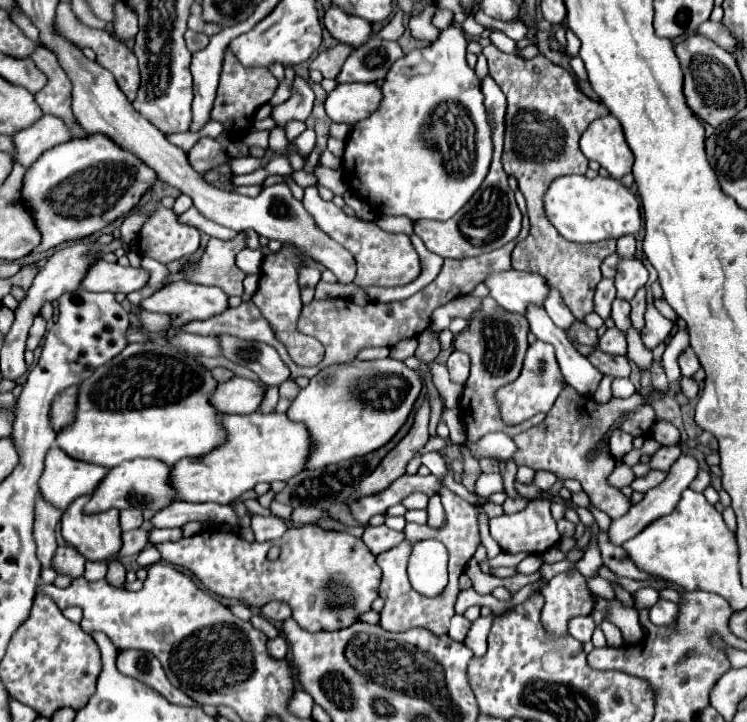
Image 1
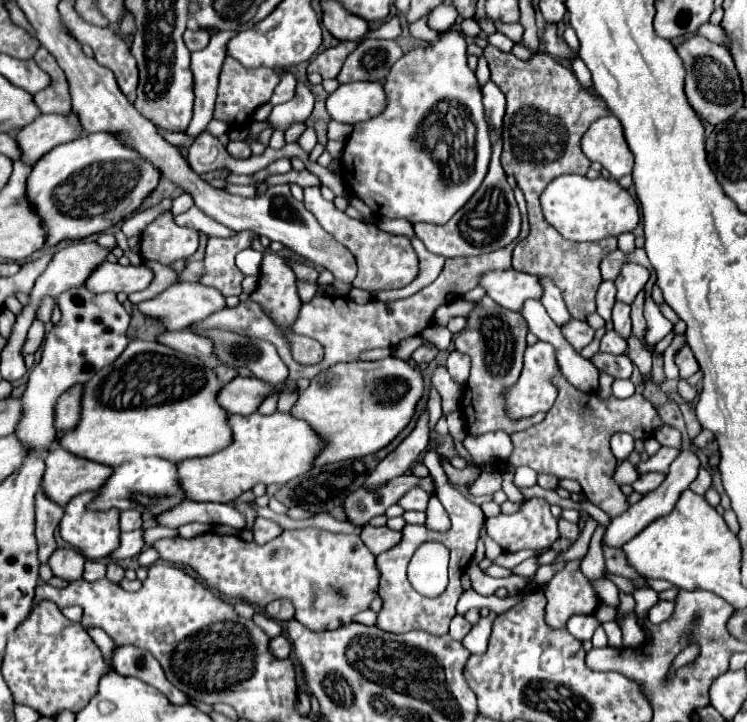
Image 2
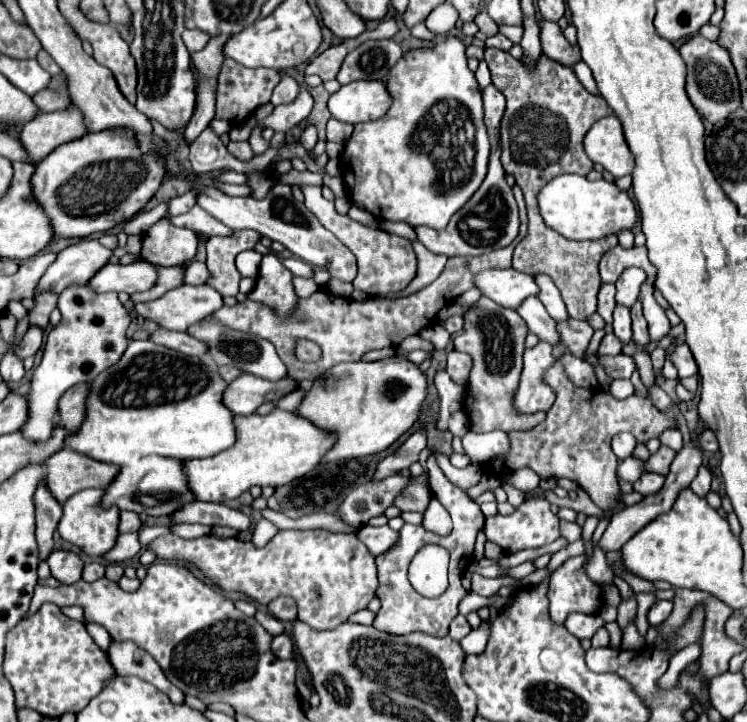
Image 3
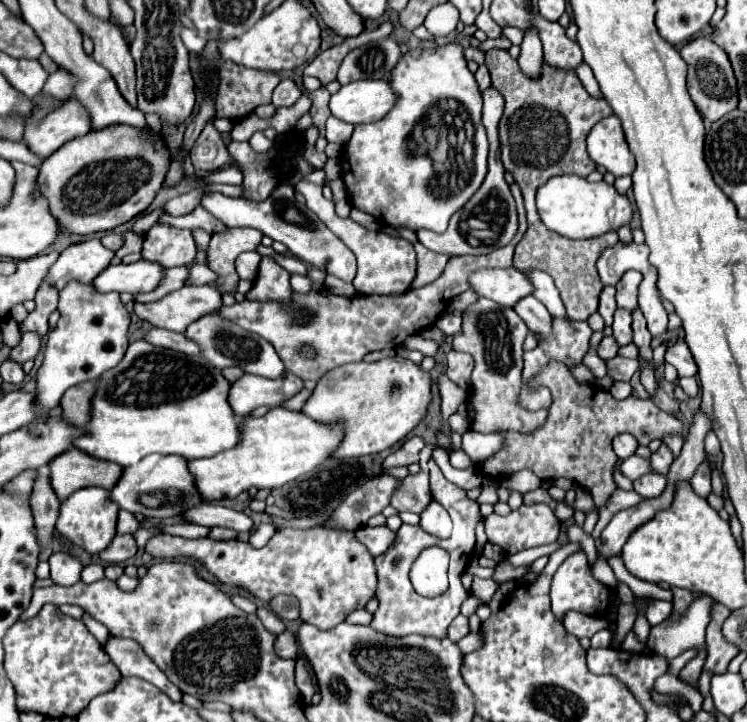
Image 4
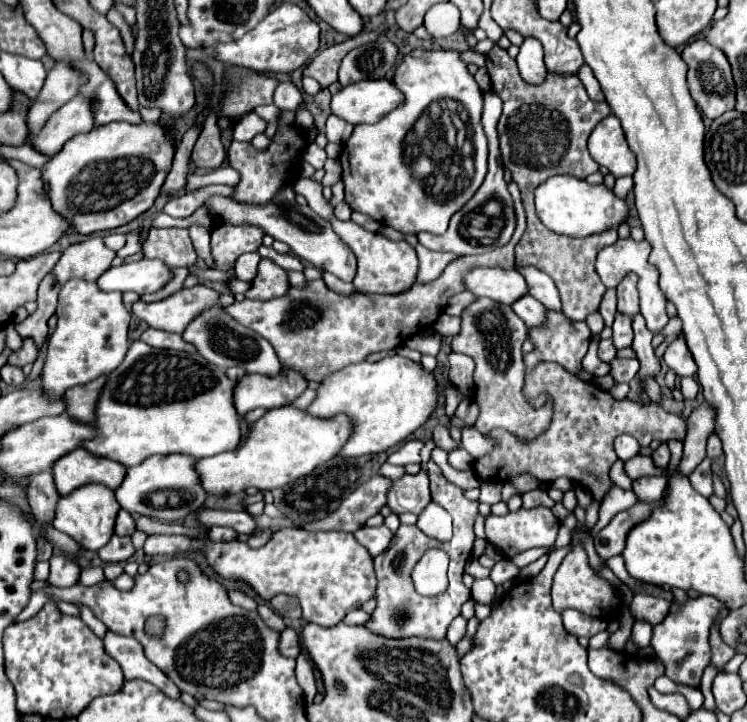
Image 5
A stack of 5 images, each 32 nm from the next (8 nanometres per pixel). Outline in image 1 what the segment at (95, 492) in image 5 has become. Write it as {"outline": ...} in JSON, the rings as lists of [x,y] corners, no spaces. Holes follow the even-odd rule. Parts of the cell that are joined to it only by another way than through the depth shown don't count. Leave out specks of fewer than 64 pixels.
{"outline":[[[80,496],[78,500],[74,500],[62,516],[62,536],[64,540],[74,546],[86,560],[90,562],[108,562],[112,560],[120,548],[122,548],[122,528],[120,528],[120,520],[118,520],[118,510],[112,508],[108,512],[102,514],[94,514],[94,516],[84,516],[82,508],[88,502],[88,496]]]}

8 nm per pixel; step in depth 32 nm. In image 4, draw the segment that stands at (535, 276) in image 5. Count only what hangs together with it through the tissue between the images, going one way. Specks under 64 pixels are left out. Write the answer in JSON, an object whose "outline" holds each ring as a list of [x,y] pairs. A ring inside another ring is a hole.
{"outline":[[[528,272],[528,278],[536,286],[534,296],[548,308],[550,316],[554,316],[554,318],[566,318],[566,308],[562,304],[558,288],[554,286],[554,280],[548,274],[544,274],[544,272]]]}

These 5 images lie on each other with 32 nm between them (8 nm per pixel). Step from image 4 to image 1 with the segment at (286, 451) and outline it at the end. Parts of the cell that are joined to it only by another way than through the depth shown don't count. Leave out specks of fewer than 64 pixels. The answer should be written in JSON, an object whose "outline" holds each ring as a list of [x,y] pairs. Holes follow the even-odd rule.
{"outline":[[[224,414],[220,418],[226,440],[202,458],[182,458],[172,466],[170,488],[174,502],[216,502],[232,504],[240,494],[258,482],[290,480],[304,470],[308,456],[308,432],[286,414]]]}

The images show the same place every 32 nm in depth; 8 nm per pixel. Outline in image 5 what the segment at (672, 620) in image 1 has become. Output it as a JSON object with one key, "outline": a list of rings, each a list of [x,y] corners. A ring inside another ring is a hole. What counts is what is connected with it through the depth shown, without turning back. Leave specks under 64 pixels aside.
{"outline":[[[636,594],[634,600],[630,602],[632,614],[636,618],[642,618],[646,622],[650,622],[652,626],[660,624],[660,620],[664,620],[670,612],[670,602],[662,600],[662,598],[652,598],[652,596],[644,596],[644,594]]]}

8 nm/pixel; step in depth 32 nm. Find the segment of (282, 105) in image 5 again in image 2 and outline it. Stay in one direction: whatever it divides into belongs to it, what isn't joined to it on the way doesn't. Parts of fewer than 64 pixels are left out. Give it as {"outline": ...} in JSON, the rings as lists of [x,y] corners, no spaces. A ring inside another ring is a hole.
{"outline":[[[286,72],[286,74],[282,76],[280,84],[276,86],[276,92],[274,92],[270,104],[276,106],[276,104],[282,104],[282,102],[288,102],[288,100],[294,96],[294,86],[296,86],[294,74],[292,74],[292,72]]]}

